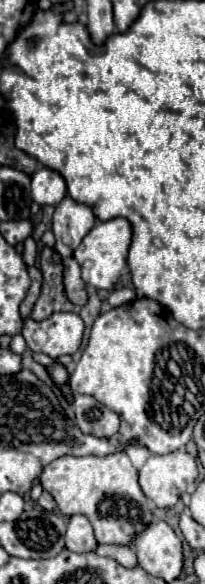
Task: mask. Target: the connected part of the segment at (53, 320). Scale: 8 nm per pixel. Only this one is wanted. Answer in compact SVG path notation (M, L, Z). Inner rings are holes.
M54 312L42 322L34 322L30 318L22 318L22 336L32 352L44 352L50 358L74 354L82 344L84 322L76 312ZM42 328L48 334L44 344L34 342L34 332Z

